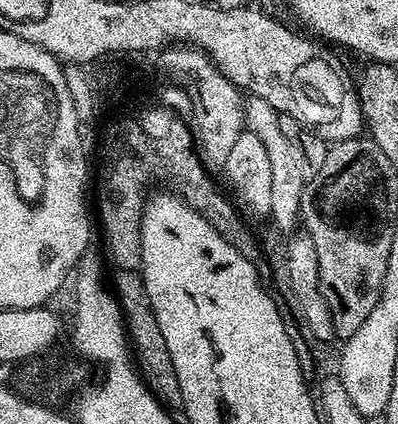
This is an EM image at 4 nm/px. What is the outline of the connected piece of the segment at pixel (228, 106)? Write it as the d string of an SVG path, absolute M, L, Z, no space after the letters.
M173 45L158 51L160 54L160 69L182 72L186 64L198 63L196 70L197 93L201 99L201 111L196 112L188 120L191 134L194 138L194 148L198 150L198 158L211 175L218 175L225 170L228 154L232 151L236 139L244 131L244 97L238 86L233 85L214 65L201 49L193 46Z

